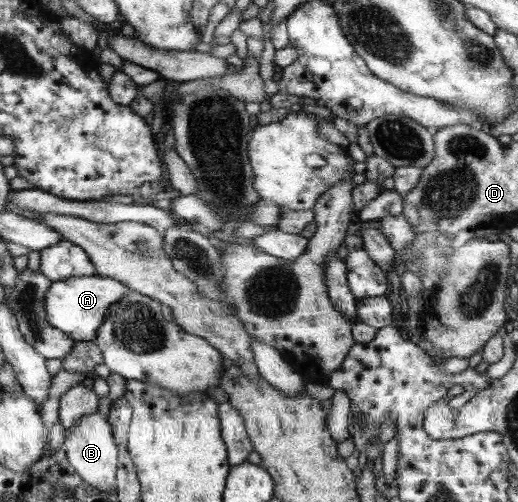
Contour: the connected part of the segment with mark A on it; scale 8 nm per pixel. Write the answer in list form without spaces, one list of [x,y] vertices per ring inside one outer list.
[[[91,275],[68,278],[53,282],[45,295],[45,308],[48,320],[60,331],[66,332],[74,341],[94,341],[97,331],[104,325],[110,307],[129,293],[129,287],[117,279]]]

